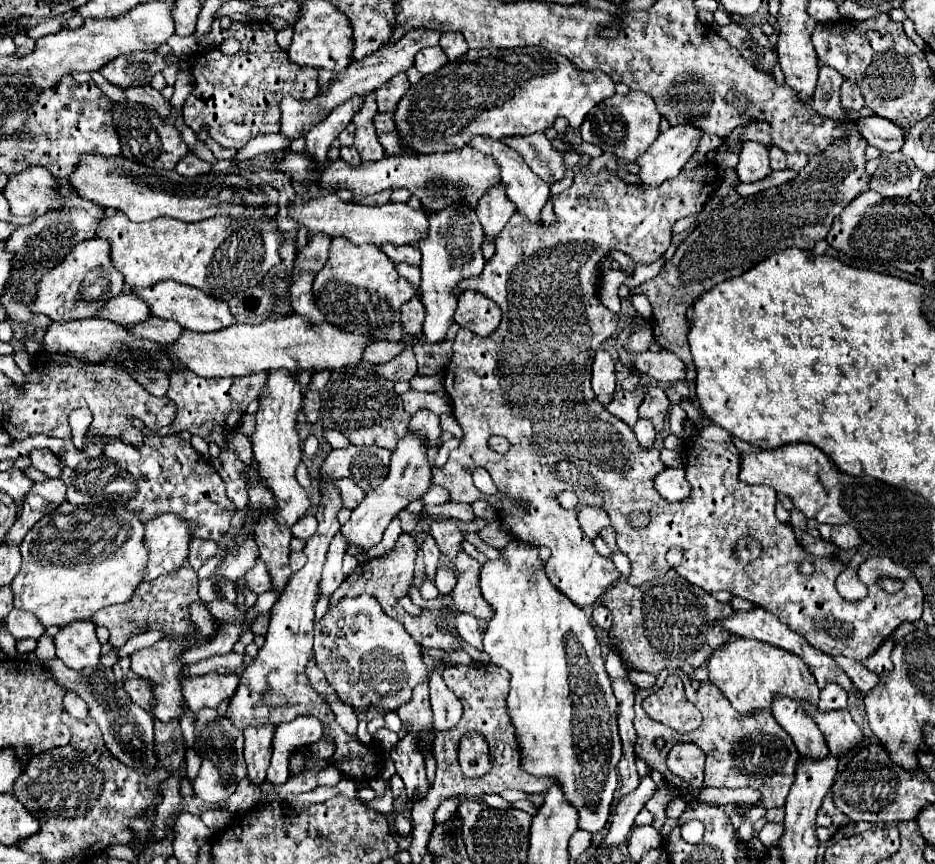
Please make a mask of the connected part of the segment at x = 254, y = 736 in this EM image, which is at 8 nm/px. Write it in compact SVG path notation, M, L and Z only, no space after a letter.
M248 727L244 731L244 759L248 765L248 779L252 781L252 785L260 787L266 781L266 769L270 765L270 757L272 757L272 733L274 727L258 727L252 729Z

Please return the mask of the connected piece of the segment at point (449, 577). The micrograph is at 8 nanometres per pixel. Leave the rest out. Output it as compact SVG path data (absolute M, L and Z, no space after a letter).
M440 567L438 573L436 573L436 579L434 579L440 595L450 595L452 587L456 585L456 577L454 577L454 571L452 569L444 569Z

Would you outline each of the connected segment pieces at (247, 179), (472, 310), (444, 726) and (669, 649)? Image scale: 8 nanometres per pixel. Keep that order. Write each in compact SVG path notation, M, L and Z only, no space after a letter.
M84 153L84 157L76 163L72 177L68 177L68 183L82 199L118 209L134 223L152 221L162 215L196 223L214 215L232 215L240 219L276 217L278 213L278 191L244 165L234 171L210 171L200 177L180 177L176 171L148 169L124 155L100 157L98 153Z
M464 291L458 299L458 309L454 315L454 321L460 327L466 327L470 331L474 331L480 337L488 337L490 333L494 333L500 325L500 307L488 299L486 295L478 293L478 291Z
M436 671L430 673L428 687L430 687L430 703L432 703L432 713L434 713L434 719L432 719L434 733L452 729L462 717L460 699L444 685L440 673Z
M674 569L642 587L618 581L600 597L600 603L608 607L614 617L608 631L608 645L618 651L628 669L658 675L664 667L700 667L716 647L730 639L730 633L720 627L720 619L728 617L732 607L716 601L710 593L704 593L704 589L696 589L696 585L684 581Z

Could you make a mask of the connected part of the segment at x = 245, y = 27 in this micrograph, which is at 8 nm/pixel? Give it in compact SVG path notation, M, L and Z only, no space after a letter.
M234 23L232 37L240 41L240 49L234 55L224 55L218 49L208 49L206 53L198 53L192 61L192 77L194 89L184 101L184 123L194 129L200 139L212 137L224 147L242 149L252 137L264 133L280 131L280 101L284 95L292 95L298 101L306 101L318 95L318 69L304 69L302 65L292 65L288 61L286 51L282 51L276 43L276 31L268 23Z

